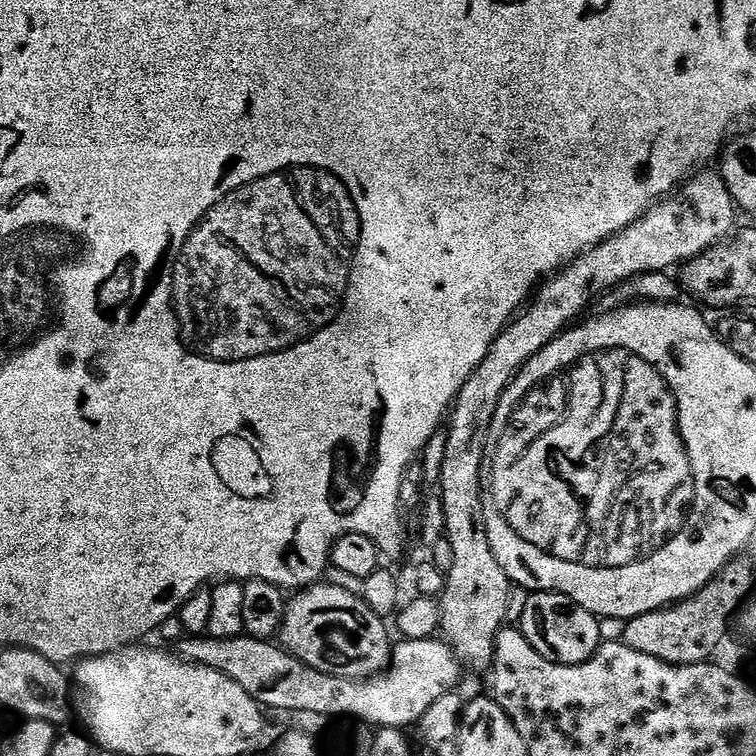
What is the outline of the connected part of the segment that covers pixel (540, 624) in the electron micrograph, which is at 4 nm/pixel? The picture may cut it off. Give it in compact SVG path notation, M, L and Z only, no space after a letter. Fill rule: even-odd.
M533 592L518 627L542 658L555 664L581 664L600 649L599 624L595 614L575 604L569 596L560 592Z

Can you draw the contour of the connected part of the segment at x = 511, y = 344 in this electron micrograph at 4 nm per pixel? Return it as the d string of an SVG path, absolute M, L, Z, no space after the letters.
M705 170L697 171L695 175L693 175L691 179L689 179L687 183L685 183L683 187L681 187L679 191L677 191L675 195L671 197L670 202L661 202L652 205L652 207L649 208L647 212L645 212L644 217L642 217L641 220L634 221L634 223L632 223L631 226L626 230L622 230L618 235L610 237L609 240L604 241L604 243L599 244L598 246L594 246L589 250L589 252L582 253L582 255L579 256L577 260L573 260L572 263L567 264L566 267L560 269L559 272L547 277L547 279L545 279L543 283L537 287L527 307L525 307L523 311L521 311L519 315L517 315L515 319L509 323L508 327L500 331L498 338L494 343L492 343L492 348L486 354L486 358L482 358L482 362L474 370L474 374L470 374L470 378L466 382L466 386L462 386L462 390L458 394L456 403L452 406L450 419L446 424L448 441L446 442L446 456L442 461L442 470L438 485L438 497L442 502L442 506L445 508L444 534L446 539L450 542L450 550L454 550L454 562L450 566L448 573L446 573L444 590L438 597L438 603L440 605L440 632L442 633L443 639L452 647L452 652L456 655L457 660L459 660L461 669L468 670L468 668L473 668L473 670L476 672L482 671L483 668L484 671L491 669L492 661L496 655L496 636L499 634L501 628L505 627L506 623L504 620L506 618L507 598L509 597L513 588L513 583L508 579L506 570L502 570L502 566L498 566L496 550L492 540L488 536L488 528L486 527L486 523L484 524L484 504L486 508L486 492L482 487L482 477L486 472L486 445L489 443L488 427L492 425L492 419L498 410L498 402L502 398L502 394L510 386L512 379L516 377L516 375L518 375L522 370L522 366L526 366L526 362L530 362L530 358L534 358L534 354L538 354L538 350L542 350L554 338L558 338L560 333L565 331L569 325L571 325L573 322L579 321L581 317L585 315L585 313L583 314L584 307L586 307L592 299L593 303L597 297L607 292L608 289L616 288L622 282L632 280L634 277L641 276L647 272L668 272L669 270L672 270L672 267L675 269L677 266L683 266L687 264L688 261L693 260L694 257L700 256L703 252L706 251L707 248L713 248L715 244L722 244L725 240L729 239L729 237L733 235L734 229L732 229L732 227L734 227L736 224L736 216L738 217L738 209L736 207L736 203L732 201L732 195L730 194L728 187L724 184L724 179L722 179L722 177L719 176L715 171L704 171Z

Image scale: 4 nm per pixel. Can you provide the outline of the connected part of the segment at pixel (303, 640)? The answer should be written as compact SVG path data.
M317 582L293 596L296 597L287 601L278 640L304 664L351 680L367 680L388 667L393 641L388 640L388 628L384 625L387 623L366 606L363 598L327 582Z

